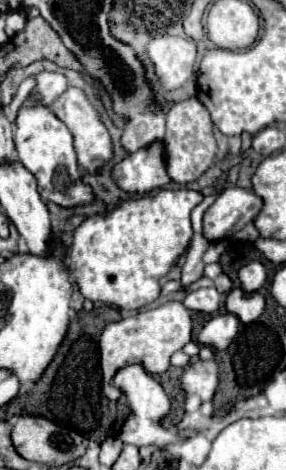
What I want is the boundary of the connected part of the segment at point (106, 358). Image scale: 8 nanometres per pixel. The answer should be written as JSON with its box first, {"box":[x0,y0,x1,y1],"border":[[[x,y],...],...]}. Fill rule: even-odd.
{"box":[99,301,191,401],"border":[[[171,301],[155,309],[139,311],[135,317],[125,317],[109,323],[99,335],[99,365],[101,365],[101,389],[111,401],[121,397],[121,391],[113,387],[113,375],[131,363],[141,363],[149,375],[161,375],[171,365],[171,355],[183,349],[191,341],[191,315],[183,303]]]}

